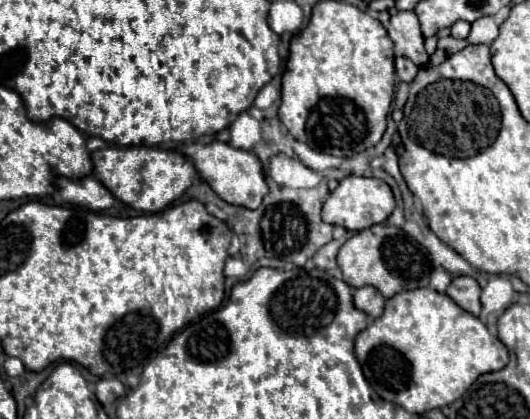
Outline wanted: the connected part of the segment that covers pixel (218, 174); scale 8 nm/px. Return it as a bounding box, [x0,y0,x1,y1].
[180,142,268,208]

